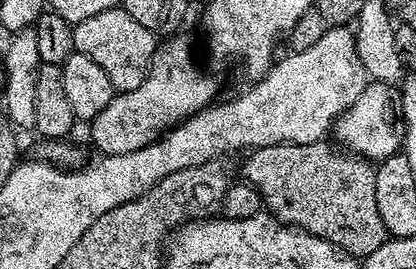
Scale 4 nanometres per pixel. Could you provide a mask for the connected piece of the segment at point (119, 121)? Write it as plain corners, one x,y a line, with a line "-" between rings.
168,37
164,41
167,43
164,46
162,43
156,49
151,70
145,76
141,88
133,88
133,92
124,94
116,93
115,98
105,104
105,109
91,119
91,142
99,149
100,155
137,152
137,148
145,148
172,126
178,126
216,101
215,93
219,86
214,76
195,67
190,44
179,37

